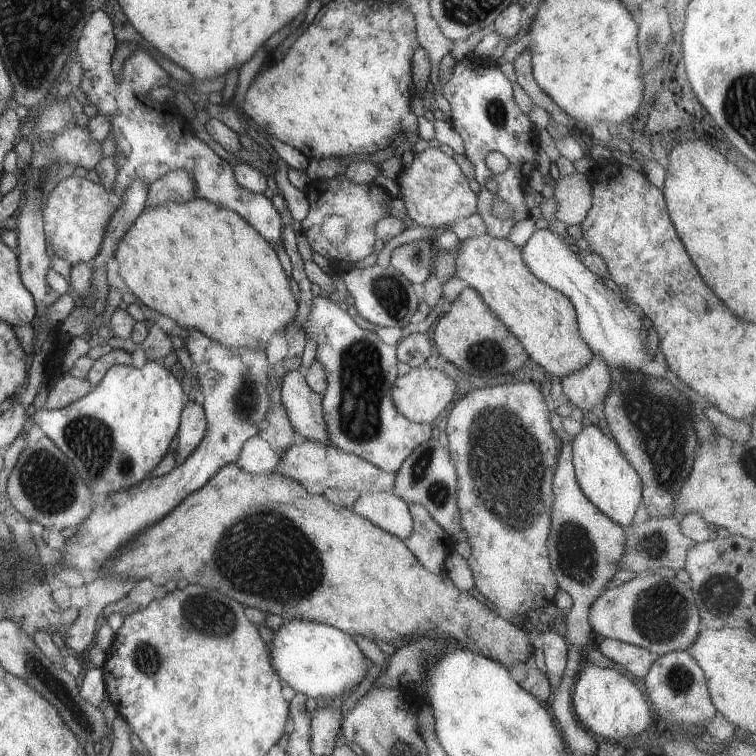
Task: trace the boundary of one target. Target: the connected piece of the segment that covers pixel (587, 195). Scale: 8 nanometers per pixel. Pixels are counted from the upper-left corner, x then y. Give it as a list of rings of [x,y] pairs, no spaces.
[[[578,172],[561,175],[554,190],[558,201],[556,218],[567,225],[581,223],[592,206],[592,195],[590,178],[586,175]]]

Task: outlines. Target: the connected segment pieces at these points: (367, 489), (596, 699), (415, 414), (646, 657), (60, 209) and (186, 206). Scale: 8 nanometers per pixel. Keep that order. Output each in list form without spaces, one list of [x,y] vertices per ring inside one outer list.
[[[310,439],[300,445],[288,447],[280,456],[279,463],[272,472],[297,480],[307,491],[314,494],[322,495],[326,489],[357,490],[361,494],[392,493],[396,482],[395,473],[387,473],[359,456],[342,452],[332,444]]]
[[[584,659],[574,684],[573,711],[579,722],[592,730],[592,734],[603,736],[606,740],[617,740],[640,734],[646,730],[655,719],[652,706],[648,706],[644,693],[636,684],[620,671],[610,668],[600,668]]]
[[[426,366],[414,367],[404,376],[397,376],[392,385],[392,402],[396,410],[405,416],[408,420],[415,423],[431,424],[440,416],[440,412],[452,402],[452,398],[456,400],[462,392],[456,386],[456,382],[460,379],[454,379],[445,373],[436,369],[430,369]]]
[[[605,638],[595,644],[604,656],[638,677],[644,677],[653,660],[659,657],[645,648],[616,639]]]
[[[75,175],[60,180],[49,194],[43,210],[43,227],[49,251],[71,265],[91,262],[98,253],[118,203],[119,199],[109,193],[102,183],[95,184]]]
[[[198,197],[190,202],[172,203],[167,201],[151,209],[144,208],[143,213],[125,232],[113,256],[118,260],[119,275],[142,303],[154,309],[157,314],[164,314],[164,316],[175,320],[178,325],[187,329],[196,329],[208,336],[209,339],[227,347],[250,347],[251,349],[264,351],[272,335],[281,329],[286,331],[288,325],[292,324],[294,317],[297,316],[298,303],[290,289],[290,279],[288,279],[284,268],[280,265],[280,260],[270,243],[261,234],[258,234],[258,231],[252,228],[252,225],[248,224],[237,212],[219,207]]]

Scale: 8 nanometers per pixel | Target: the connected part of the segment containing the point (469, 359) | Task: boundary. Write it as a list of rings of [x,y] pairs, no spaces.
[[[472,287],[463,290],[438,320],[434,342],[440,355],[461,371],[461,376],[498,376],[510,374],[526,364],[529,355],[522,343],[507,329],[502,319],[484,302]]]

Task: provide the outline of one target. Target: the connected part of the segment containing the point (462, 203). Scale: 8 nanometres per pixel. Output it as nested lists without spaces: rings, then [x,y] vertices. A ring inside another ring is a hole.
[[[432,147],[415,154],[410,166],[403,166],[397,176],[400,198],[404,200],[407,214],[415,226],[426,226],[434,230],[444,226],[444,231],[460,218],[477,212],[477,194],[470,188],[469,179],[444,147]]]

